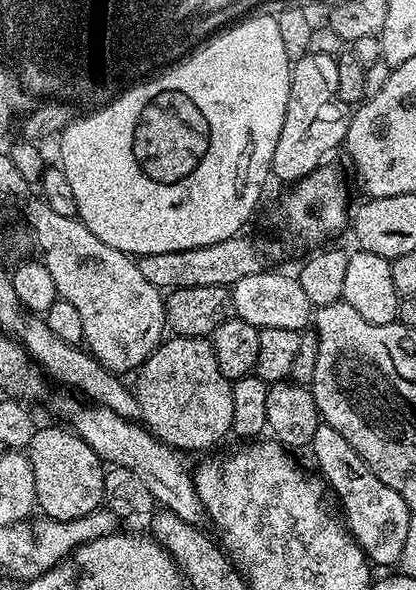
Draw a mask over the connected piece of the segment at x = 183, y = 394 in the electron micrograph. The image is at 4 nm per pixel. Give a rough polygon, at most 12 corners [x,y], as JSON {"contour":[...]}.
{"contour":[[170,337],[140,366],[140,421],[186,452],[230,437],[212,341]]}

